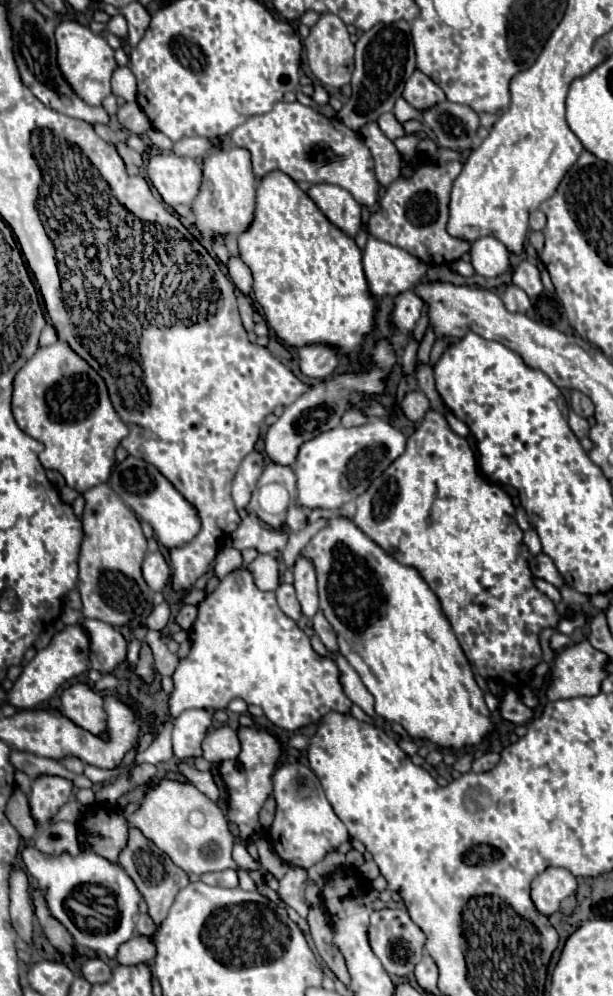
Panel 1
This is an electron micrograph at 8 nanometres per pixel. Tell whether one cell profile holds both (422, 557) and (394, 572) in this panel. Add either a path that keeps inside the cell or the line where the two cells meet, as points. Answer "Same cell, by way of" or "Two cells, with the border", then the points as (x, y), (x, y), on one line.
Two cells, with the border (381, 548), (386, 554), (390, 554), (392, 558), (398, 560), (400, 564), (411, 566), (414, 570), (417, 570), (428, 586)

